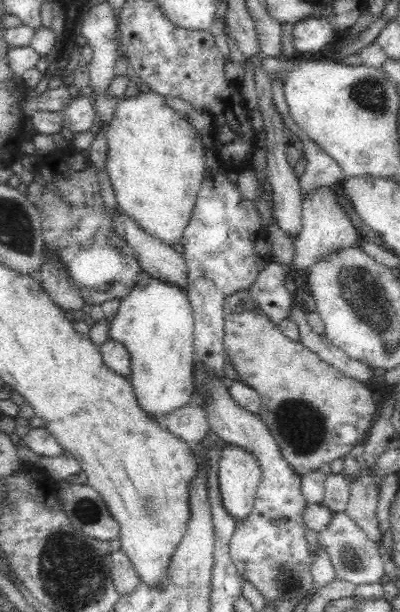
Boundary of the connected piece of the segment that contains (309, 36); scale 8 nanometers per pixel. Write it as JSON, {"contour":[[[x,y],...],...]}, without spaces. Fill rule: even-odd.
{"contour":[[[310,16],[296,22],[292,36],[299,55],[308,57],[323,50],[327,44],[333,42],[334,28],[327,17]]]}

